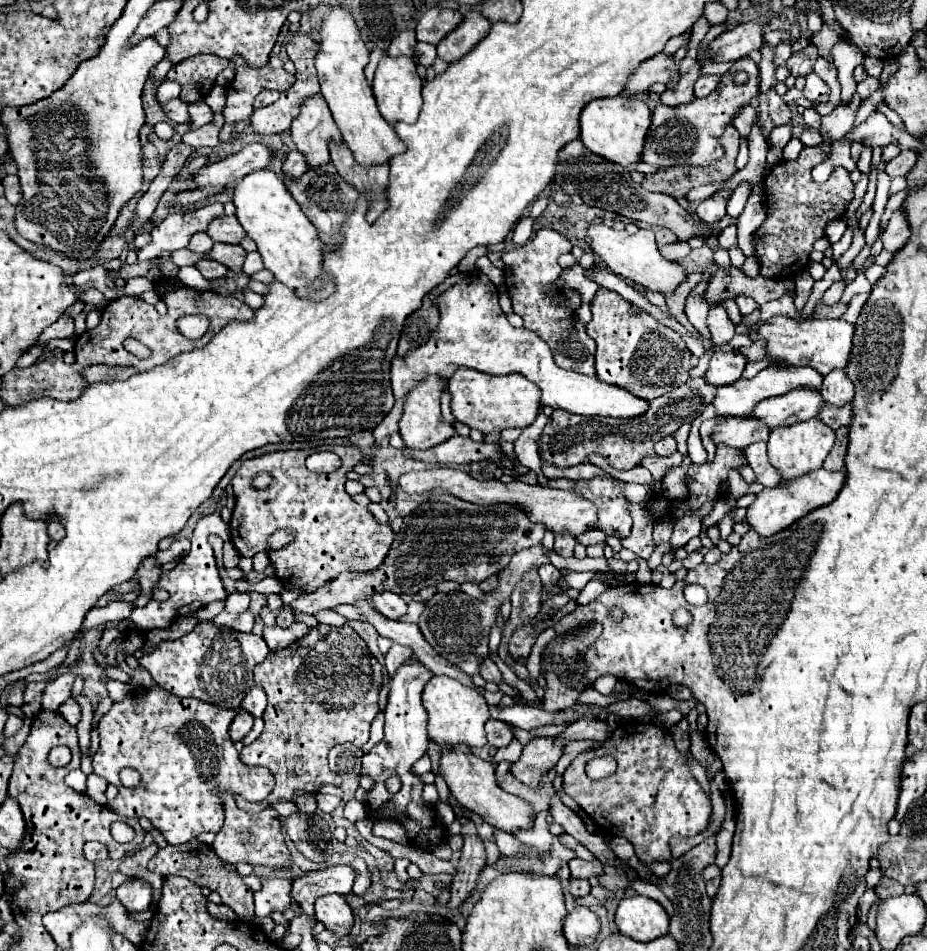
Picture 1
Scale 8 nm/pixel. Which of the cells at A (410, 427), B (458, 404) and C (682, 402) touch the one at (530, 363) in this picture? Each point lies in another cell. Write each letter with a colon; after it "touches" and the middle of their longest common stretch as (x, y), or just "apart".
A: touches (421, 380)
B: touches (502, 374)
C: touches (602, 416)

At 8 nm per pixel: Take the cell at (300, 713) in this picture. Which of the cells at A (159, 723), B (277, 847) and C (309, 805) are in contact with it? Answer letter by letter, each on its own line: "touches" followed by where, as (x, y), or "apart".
A: touches (257, 766)
B: touches (246, 810)
C: touches (302, 791)

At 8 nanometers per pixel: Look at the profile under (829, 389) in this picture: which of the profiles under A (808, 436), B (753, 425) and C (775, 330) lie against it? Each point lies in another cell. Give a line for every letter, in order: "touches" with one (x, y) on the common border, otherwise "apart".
A: apart
B: apart
C: touches (833, 369)

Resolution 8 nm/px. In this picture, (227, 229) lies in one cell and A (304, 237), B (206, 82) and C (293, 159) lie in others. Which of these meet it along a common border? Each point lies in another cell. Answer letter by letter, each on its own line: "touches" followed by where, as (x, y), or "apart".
A: touches (240, 224)
B: apart
C: apart

